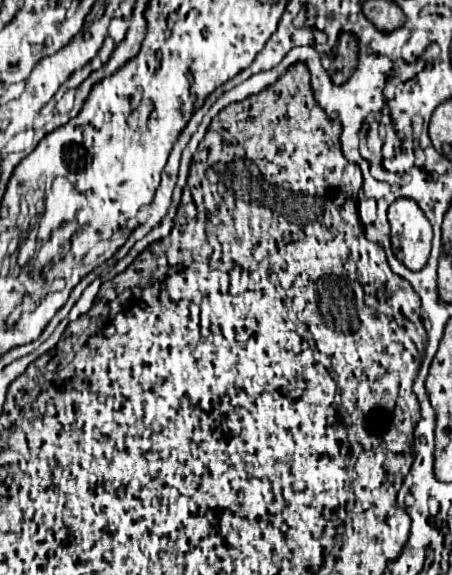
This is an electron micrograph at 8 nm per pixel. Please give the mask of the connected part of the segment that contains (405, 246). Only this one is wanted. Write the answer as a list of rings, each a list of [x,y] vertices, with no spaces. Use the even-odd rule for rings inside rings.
[[[397,198],[387,210],[387,218],[391,224],[391,246],[395,256],[409,270],[421,270],[427,264],[433,238],[427,216],[415,200]]]

